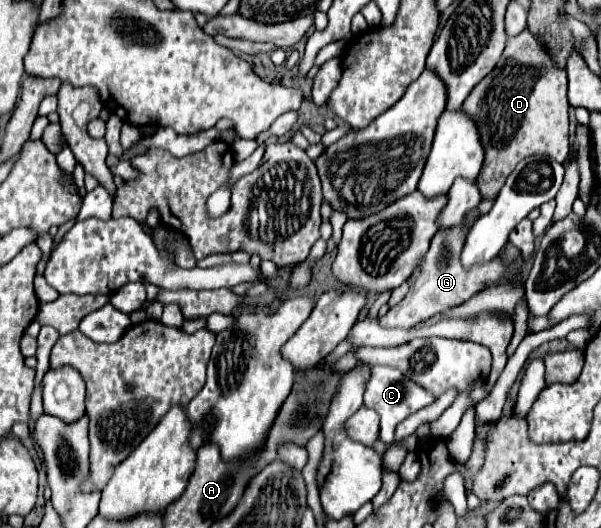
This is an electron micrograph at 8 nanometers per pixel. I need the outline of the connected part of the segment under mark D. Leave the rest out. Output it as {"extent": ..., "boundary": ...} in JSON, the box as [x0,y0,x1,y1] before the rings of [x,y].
{"extent":[463,30,569,198],"boundary":[[[523,30],[519,36],[509,38],[505,52],[499,64],[489,72],[467,96],[463,102],[463,110],[473,116],[479,126],[481,142],[485,148],[485,164],[479,172],[477,184],[483,198],[495,198],[503,188],[507,176],[513,168],[531,154],[545,154],[557,162],[565,162],[569,158],[569,102],[567,102],[567,72],[561,70],[551,54],[543,48],[543,44],[529,32]]]}

